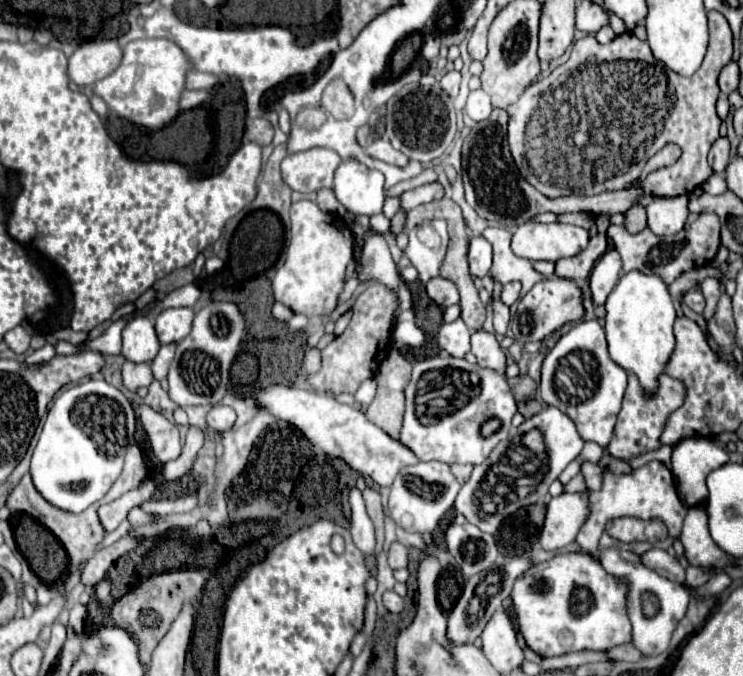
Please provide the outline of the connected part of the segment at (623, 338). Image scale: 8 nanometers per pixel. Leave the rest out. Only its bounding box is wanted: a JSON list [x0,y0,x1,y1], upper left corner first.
[606,270,676,396]

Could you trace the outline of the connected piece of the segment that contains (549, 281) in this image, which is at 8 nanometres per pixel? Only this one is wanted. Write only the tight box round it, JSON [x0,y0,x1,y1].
[512,276,586,342]

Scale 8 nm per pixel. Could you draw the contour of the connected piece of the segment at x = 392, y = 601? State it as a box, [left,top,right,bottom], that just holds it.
[384,590,404,612]

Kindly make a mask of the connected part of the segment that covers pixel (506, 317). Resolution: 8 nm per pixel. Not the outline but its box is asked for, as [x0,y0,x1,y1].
[492,284,510,334]

